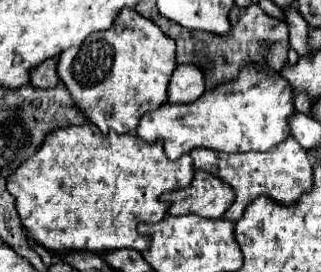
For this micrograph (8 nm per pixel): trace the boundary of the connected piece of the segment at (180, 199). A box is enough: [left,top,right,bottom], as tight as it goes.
[164,171,234,219]

